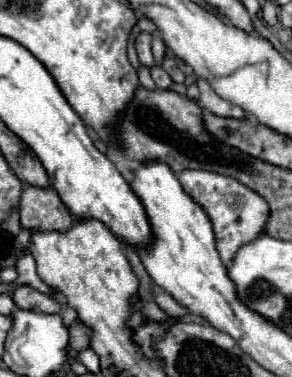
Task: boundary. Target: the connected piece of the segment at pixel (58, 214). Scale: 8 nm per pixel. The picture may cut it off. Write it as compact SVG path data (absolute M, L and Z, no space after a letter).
M23 187L19 209L21 225L29 231L67 231L73 225L73 215L53 187Z

